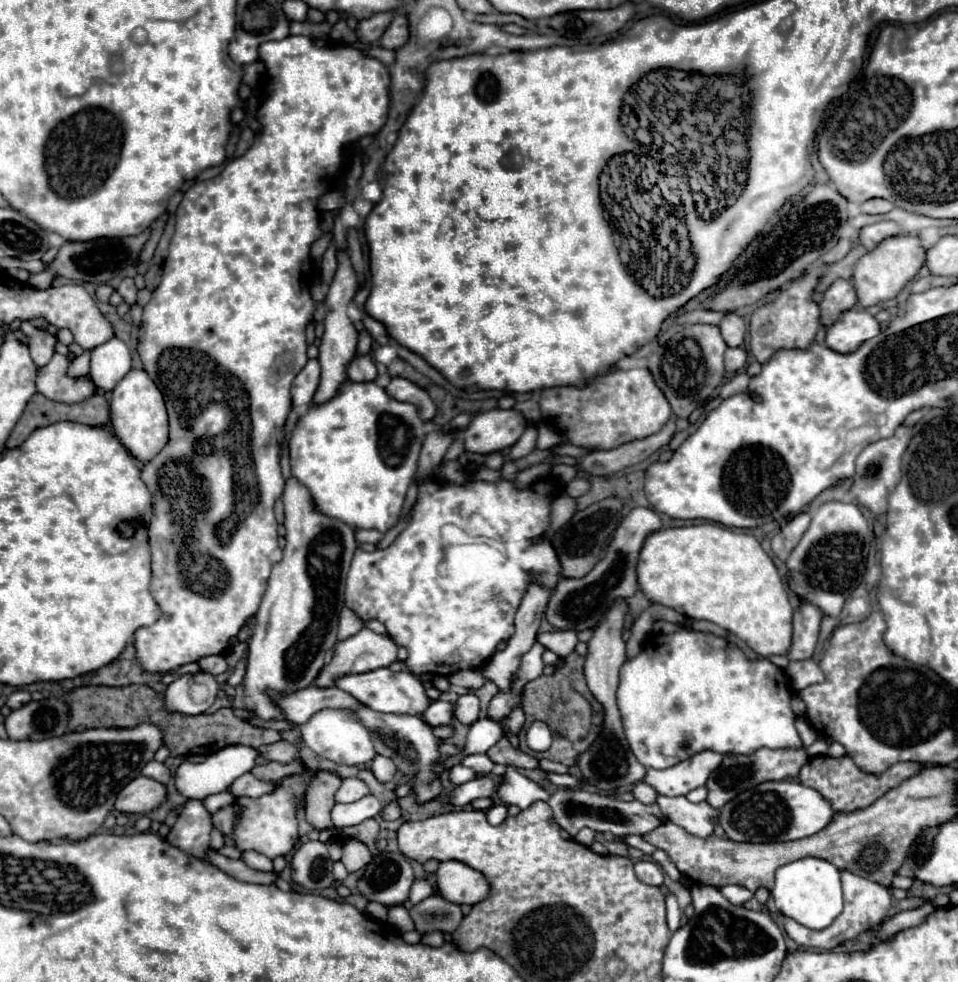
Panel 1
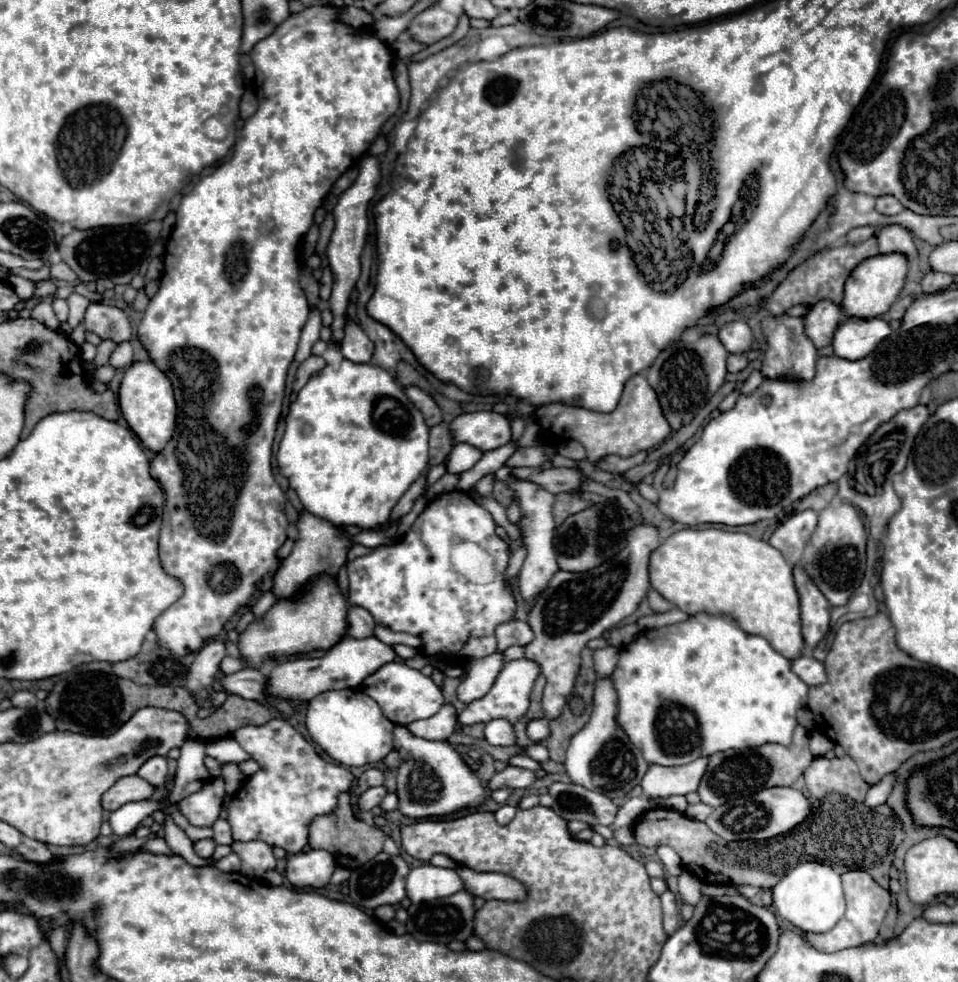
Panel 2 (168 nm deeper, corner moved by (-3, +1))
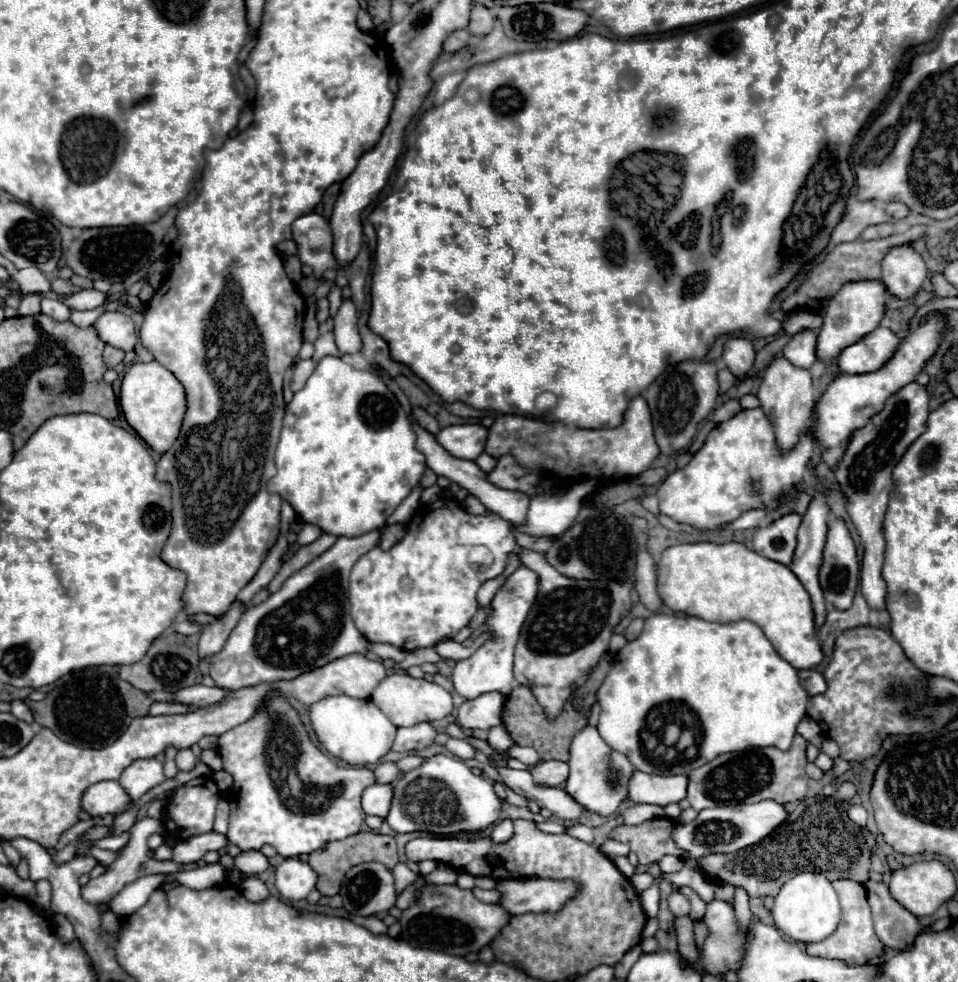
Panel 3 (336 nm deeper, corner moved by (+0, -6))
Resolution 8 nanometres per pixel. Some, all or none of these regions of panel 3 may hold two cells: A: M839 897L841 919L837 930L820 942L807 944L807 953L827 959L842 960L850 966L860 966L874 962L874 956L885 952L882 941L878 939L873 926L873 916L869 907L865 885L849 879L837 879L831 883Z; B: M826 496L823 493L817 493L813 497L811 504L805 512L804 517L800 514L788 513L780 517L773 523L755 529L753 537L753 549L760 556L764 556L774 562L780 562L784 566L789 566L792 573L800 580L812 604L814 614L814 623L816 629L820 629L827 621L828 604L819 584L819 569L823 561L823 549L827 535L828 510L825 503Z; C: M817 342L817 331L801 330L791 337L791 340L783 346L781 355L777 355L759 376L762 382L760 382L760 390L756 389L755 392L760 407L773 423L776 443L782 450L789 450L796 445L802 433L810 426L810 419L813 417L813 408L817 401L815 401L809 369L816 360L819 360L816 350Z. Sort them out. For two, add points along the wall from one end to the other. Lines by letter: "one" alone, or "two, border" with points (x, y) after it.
A: one
B: two, border (803, 517), (797, 530), (795, 549), (789, 565)
C: two, border (781, 355), (795, 365), (808, 369)

